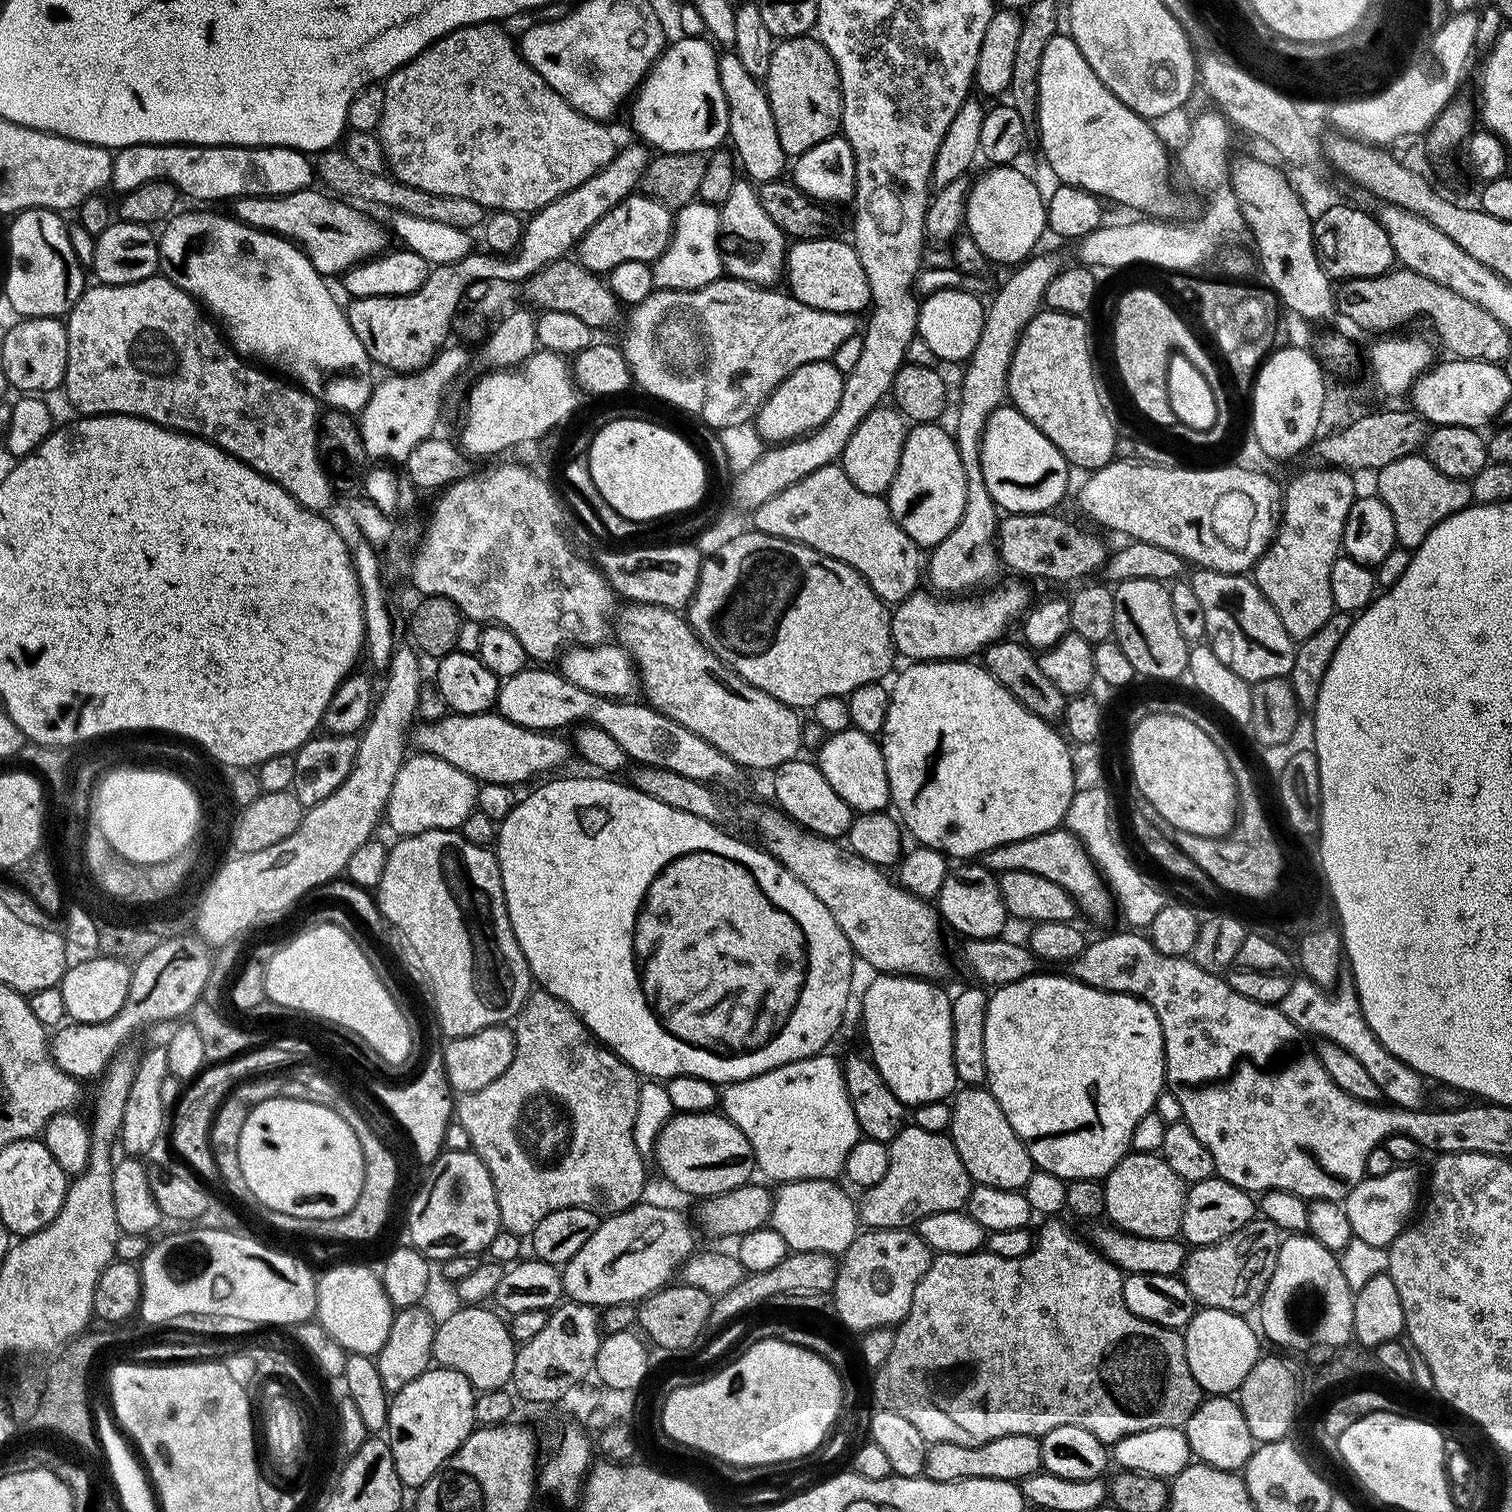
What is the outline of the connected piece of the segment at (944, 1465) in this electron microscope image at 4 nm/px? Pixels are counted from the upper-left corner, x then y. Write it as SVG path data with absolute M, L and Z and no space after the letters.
M1006 1434L982 1446L958 1446L954 1442L928 1445L924 1476L934 1482L958 1482L970 1478L994 1478L1019 1482L1035 1476L1042 1468L1042 1446L1030 1434Z

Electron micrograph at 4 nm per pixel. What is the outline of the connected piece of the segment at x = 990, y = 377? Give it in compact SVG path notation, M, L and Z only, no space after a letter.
M1042 252L1029 256L1009 271L1012 273L997 290L992 305L987 305L982 338L978 338L978 346L974 346L963 365L964 380L958 391L960 413L956 416L954 439L958 446L958 458L962 458L962 470L966 474L966 506L958 526L954 526L954 530L950 530L950 534L946 534L946 538L931 549L929 556L932 557L926 560L926 580L932 583L931 591L944 598L960 598L987 589L993 583L991 580L1002 572L1000 551L996 549L998 509L990 490L986 490L986 478L982 478L982 438L990 414L1005 403L1008 371L1016 343L1036 313L1041 311L1046 286L1050 286L1050 281L1062 267L1062 261L1054 253Z

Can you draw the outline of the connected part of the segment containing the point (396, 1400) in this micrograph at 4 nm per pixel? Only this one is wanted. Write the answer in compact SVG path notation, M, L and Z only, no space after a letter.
M432 1366L418 1378L414 1378L414 1382L402 1386L402 1390L398 1390L389 1399L386 1439L394 1458L394 1466L398 1470L398 1478L405 1489L419 1490L460 1449L462 1442L466 1442L466 1438L477 1427L474 1418L476 1393L469 1380L458 1374L458 1370Z

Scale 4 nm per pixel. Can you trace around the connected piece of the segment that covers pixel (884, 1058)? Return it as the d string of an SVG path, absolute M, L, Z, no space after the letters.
M876 974L873 977L864 992L864 1005L860 1012L864 1015L864 1036L868 1039L869 1048L867 1051L878 1074L882 1074L886 1086L894 1090L896 1097L905 1106L947 1101L958 1088L952 1049L952 1002L949 993L946 994L938 985L931 984L936 982L928 978L895 974Z

